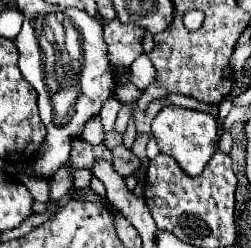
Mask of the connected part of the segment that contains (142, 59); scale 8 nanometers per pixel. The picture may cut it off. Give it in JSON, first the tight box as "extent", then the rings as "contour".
{"extent":[129,54,155,90],"contour":[[[141,54],[129,68],[131,68],[131,82],[133,82],[137,88],[145,90],[145,86],[151,86],[151,84],[153,84],[153,80],[155,80],[155,70],[153,70],[151,60],[149,60],[147,54]]]}

